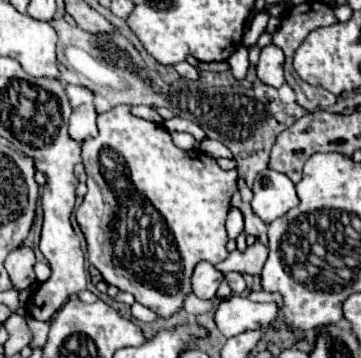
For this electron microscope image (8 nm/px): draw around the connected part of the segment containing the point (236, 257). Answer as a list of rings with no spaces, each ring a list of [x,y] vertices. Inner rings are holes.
[[[255,242],[253,246],[245,248],[243,252],[233,250],[229,254],[227,260],[219,262],[215,268],[219,268],[221,272],[239,272],[239,274],[251,274],[251,276],[261,276],[263,264],[267,260],[267,246],[263,246],[261,242]]]

